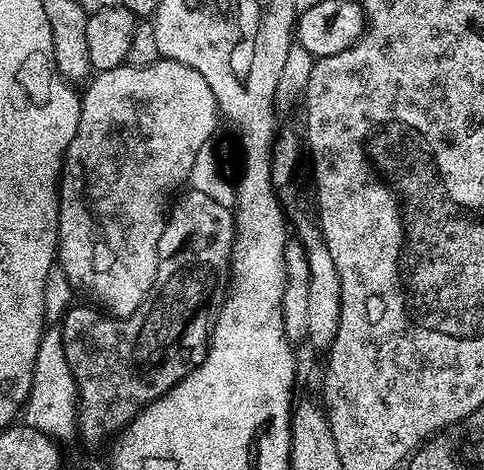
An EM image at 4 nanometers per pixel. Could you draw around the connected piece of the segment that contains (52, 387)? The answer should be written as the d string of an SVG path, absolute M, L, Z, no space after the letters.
M59 328L44 329L43 339L37 348L33 384L29 388L25 407L26 425L37 428L37 432L48 434L61 444L66 444L71 437L73 439L76 437L78 420L79 388L75 383L73 372L69 368L69 360L65 358L63 331Z

